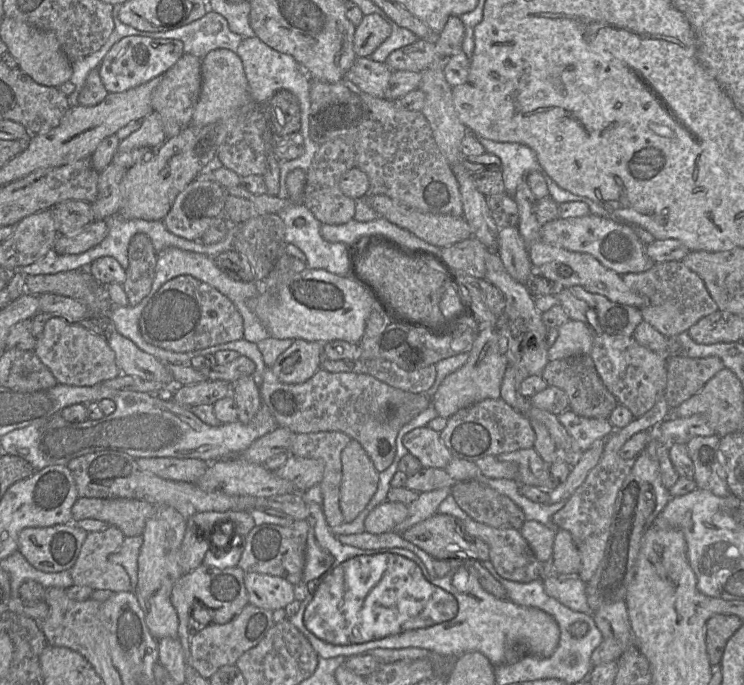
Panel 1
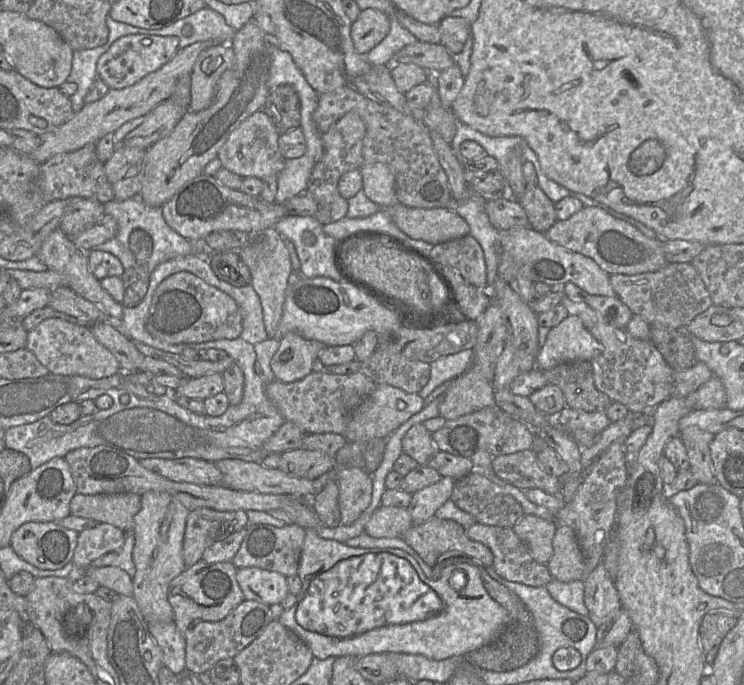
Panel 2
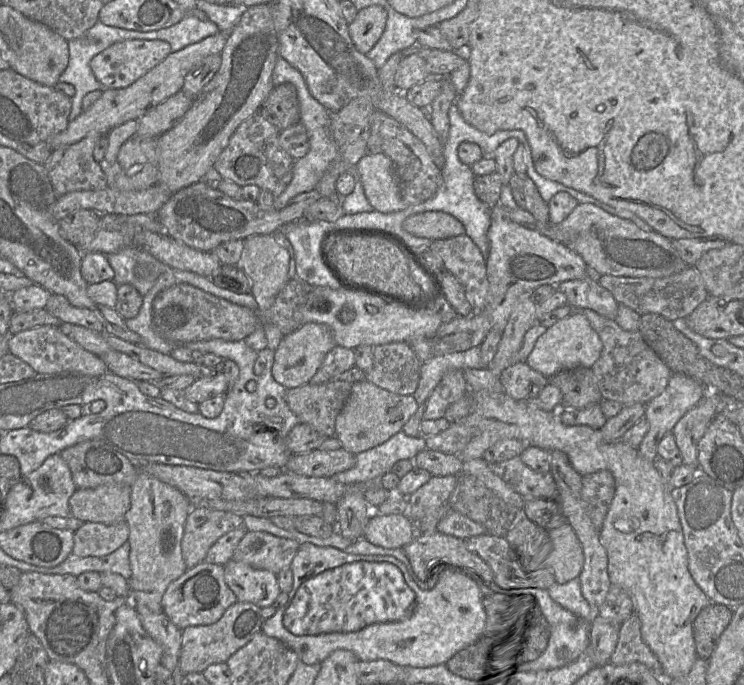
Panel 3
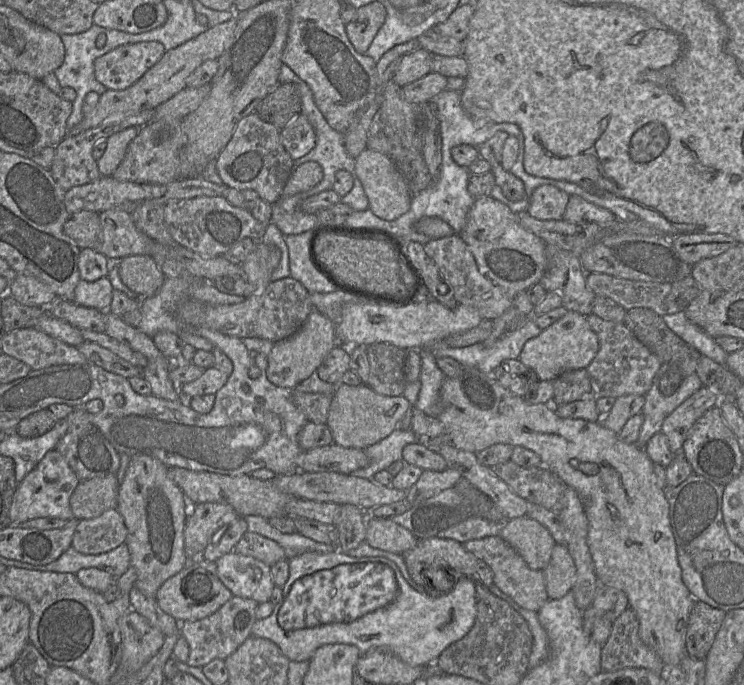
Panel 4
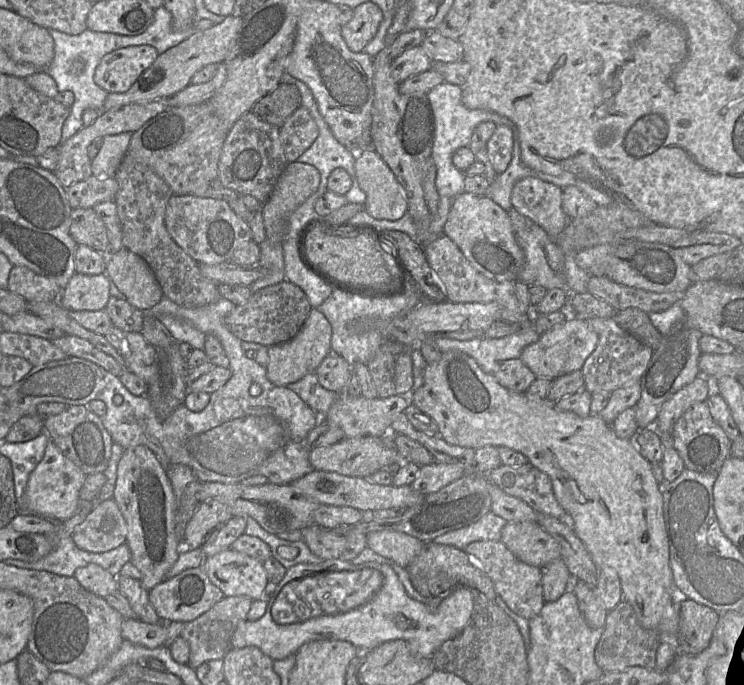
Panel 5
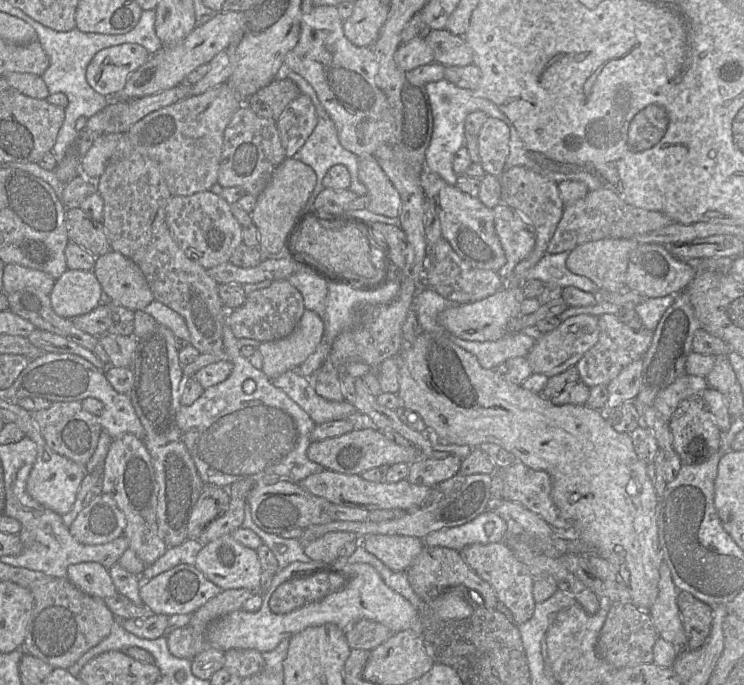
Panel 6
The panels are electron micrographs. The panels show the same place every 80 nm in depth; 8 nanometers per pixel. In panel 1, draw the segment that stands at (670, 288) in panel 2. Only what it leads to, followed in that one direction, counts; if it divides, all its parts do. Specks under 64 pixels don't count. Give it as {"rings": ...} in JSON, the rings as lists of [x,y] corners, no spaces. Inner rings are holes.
{"rings":[[[681,261],[655,263],[647,271],[624,274],[622,279],[631,290],[649,299],[649,305],[640,309],[642,317],[667,337],[677,337],[701,318],[719,310],[704,281]]]}

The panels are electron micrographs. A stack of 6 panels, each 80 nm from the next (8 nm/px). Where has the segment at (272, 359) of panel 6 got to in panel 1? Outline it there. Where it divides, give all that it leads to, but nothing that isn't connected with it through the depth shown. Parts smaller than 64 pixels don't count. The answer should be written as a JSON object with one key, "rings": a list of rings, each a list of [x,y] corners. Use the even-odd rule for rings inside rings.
{"rings":[[[295,339],[270,369],[276,379],[285,384],[301,384],[309,380],[321,367],[324,344]]]}

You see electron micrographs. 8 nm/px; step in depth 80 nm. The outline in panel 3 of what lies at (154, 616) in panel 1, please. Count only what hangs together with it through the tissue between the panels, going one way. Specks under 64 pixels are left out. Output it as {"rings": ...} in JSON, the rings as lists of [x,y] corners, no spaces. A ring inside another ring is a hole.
{"rings":[[[140,473],[130,487],[131,503],[125,514],[132,572],[128,580],[130,599],[131,602],[144,604],[153,612],[162,612],[161,600],[167,587],[187,569],[181,542],[192,505],[180,490],[145,473]]]}

